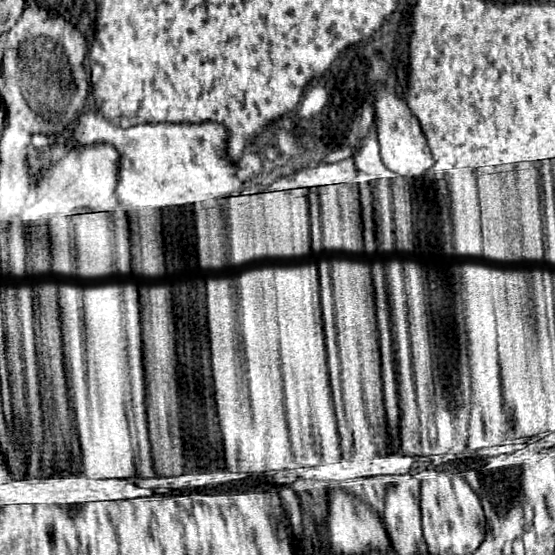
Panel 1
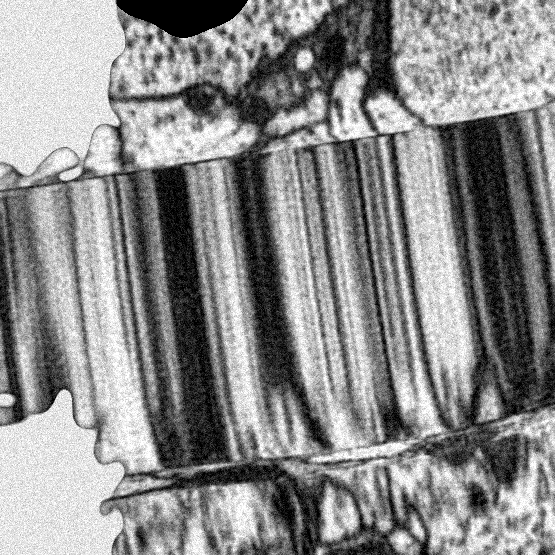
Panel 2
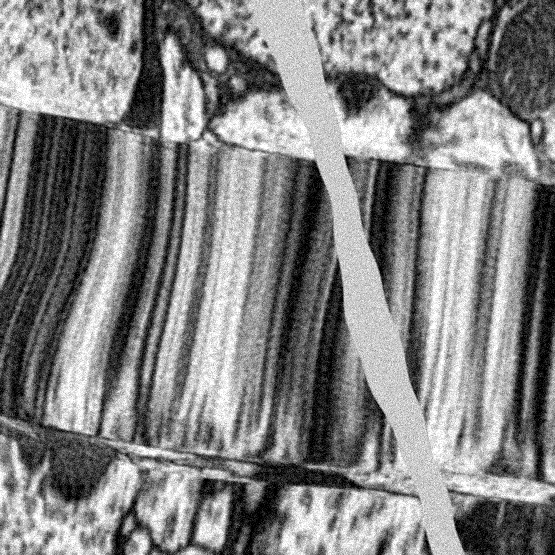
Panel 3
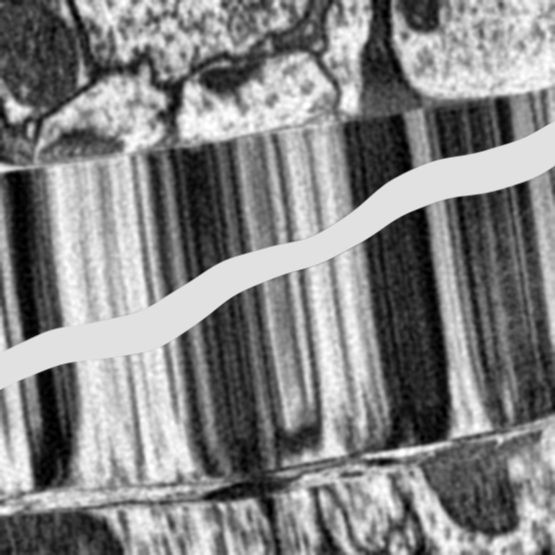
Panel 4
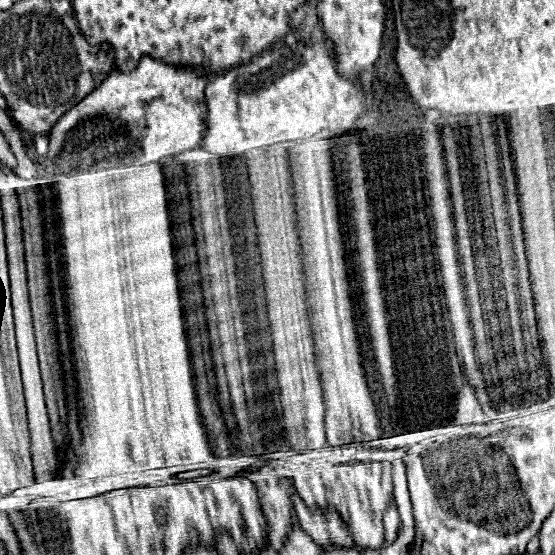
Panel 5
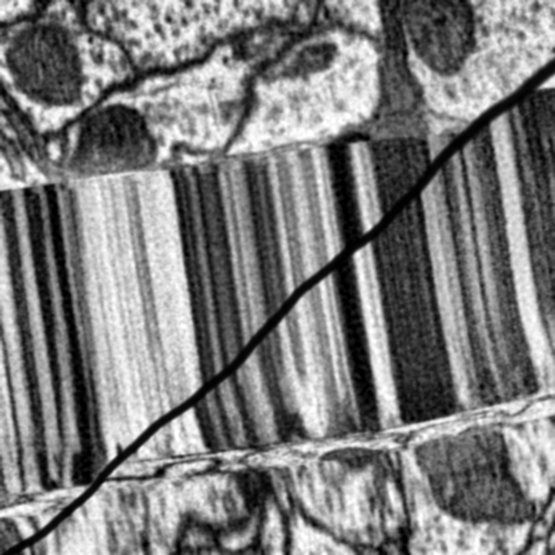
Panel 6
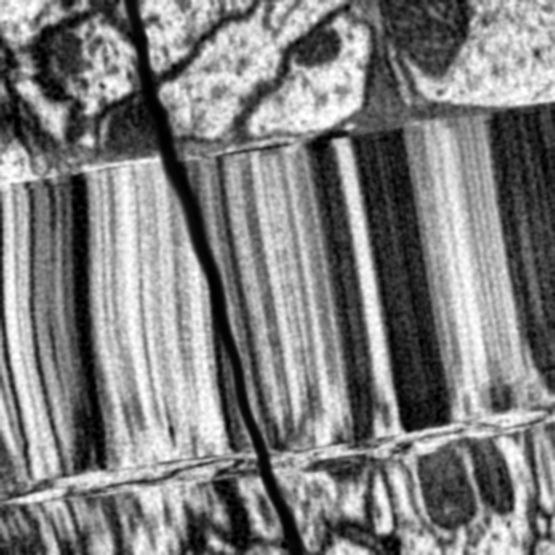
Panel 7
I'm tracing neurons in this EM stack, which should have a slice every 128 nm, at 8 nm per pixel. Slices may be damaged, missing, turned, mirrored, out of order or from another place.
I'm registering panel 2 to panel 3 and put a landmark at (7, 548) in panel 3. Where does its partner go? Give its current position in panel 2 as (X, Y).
(533, 544)

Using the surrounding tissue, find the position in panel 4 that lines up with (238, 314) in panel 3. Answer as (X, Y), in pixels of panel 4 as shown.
(302, 318)

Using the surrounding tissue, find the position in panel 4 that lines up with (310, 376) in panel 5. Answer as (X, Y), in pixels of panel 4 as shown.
(313, 384)

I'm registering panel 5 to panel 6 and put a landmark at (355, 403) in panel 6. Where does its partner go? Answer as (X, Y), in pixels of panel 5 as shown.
(362, 411)

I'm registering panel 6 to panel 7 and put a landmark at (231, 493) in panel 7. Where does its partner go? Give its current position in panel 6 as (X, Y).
(214, 491)

